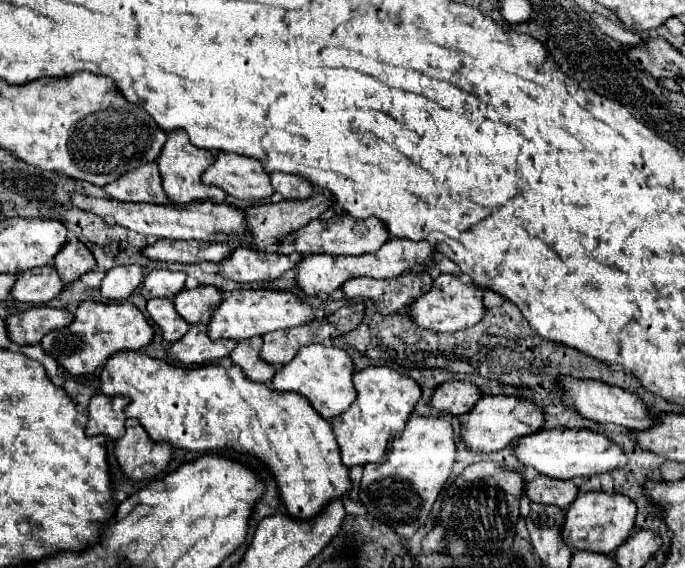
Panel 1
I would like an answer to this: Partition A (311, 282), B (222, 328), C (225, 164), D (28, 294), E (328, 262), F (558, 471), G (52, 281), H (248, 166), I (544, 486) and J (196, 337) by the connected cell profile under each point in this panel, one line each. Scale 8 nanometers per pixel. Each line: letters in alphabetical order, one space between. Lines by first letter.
A E
B
C H
D G
F
I
J

